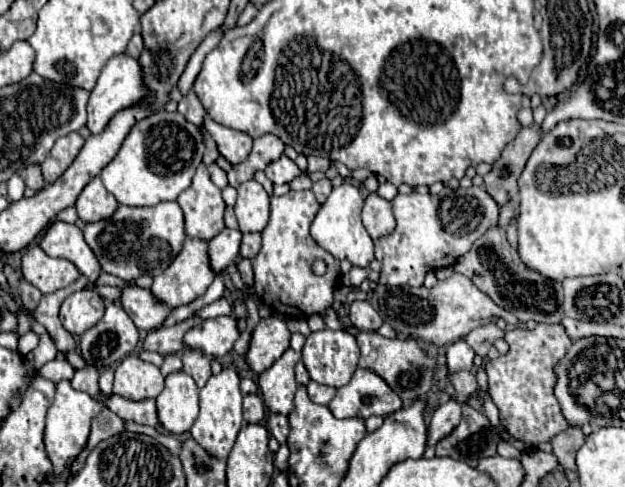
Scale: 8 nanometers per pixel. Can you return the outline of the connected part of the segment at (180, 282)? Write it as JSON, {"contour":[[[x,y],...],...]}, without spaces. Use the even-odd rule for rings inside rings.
{"contour":[[[187,238],[183,244],[183,250],[177,254],[177,258],[171,262],[171,266],[153,278],[153,286],[151,292],[153,296],[169,306],[169,308],[179,308],[185,306],[197,298],[201,298],[205,294],[205,290],[209,288],[209,284],[213,282],[215,272],[209,266],[209,256],[207,256],[207,242],[205,240],[197,240],[197,238]]]}

